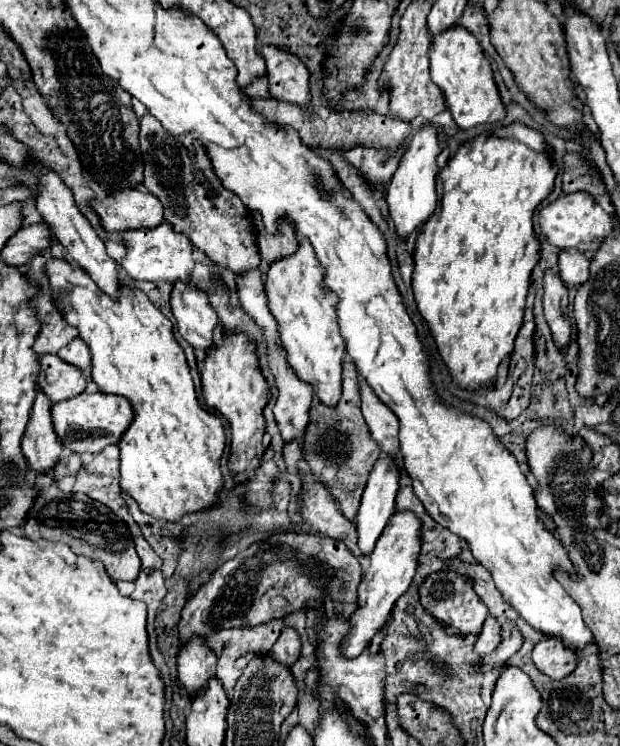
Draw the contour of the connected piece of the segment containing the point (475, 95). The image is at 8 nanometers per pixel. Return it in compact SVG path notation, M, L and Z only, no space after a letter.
M456 25L434 39L430 51L430 77L442 89L446 107L460 129L472 129L482 123L496 123L506 117L506 107L498 95L488 59L482 53L476 37L464 27Z

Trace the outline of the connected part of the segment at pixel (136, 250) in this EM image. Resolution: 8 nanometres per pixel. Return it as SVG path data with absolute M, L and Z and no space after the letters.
M160 223L154 229L126 231L122 233L122 237L128 247L128 255L122 267L134 281L168 281L172 285L178 281L190 283L190 275L192 275L196 261L192 257L192 245L186 235L176 233L166 223Z

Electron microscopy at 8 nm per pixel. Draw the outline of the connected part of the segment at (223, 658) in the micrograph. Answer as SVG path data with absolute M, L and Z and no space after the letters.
M270 621L258 627L248 627L248 629L222 629L214 635L210 635L210 639L206 641L208 647L216 653L218 657L218 671L216 677L222 681L222 687L226 693L230 693L230 689L236 685L236 679L242 675L242 669L246 669L250 655L264 655L272 649L272 645L276 643L276 639L280 637L280 631L284 627L284 621Z

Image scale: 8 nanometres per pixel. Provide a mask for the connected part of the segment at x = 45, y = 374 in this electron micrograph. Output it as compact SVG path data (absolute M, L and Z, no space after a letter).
M42 355L40 359L42 369L42 393L50 397L52 403L70 399L84 391L86 381L82 371L74 365L64 363L58 355Z

